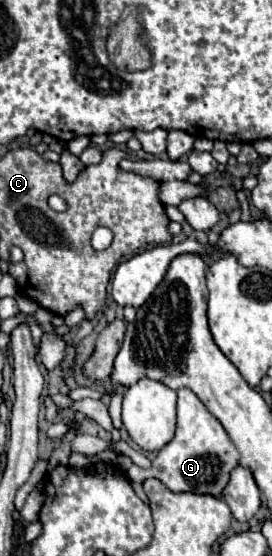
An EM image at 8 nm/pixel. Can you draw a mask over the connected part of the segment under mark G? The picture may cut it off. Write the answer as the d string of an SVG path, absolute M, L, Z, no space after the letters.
M190 388L176 390L178 394L178 424L176 436L158 452L149 469L133 464L127 471L133 482L142 483L146 478L158 478L172 492L196 492L222 496L228 484L230 470L238 464L238 450L228 438L224 426L206 410L200 398Z

